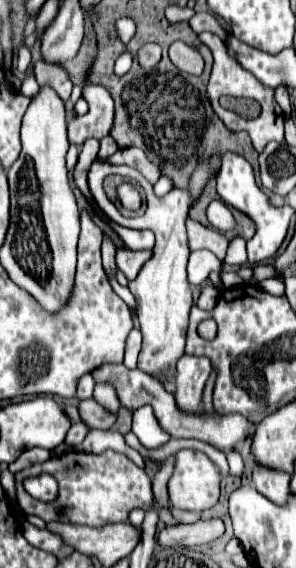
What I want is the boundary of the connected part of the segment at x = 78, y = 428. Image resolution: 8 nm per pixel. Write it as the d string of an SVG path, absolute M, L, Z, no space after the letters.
M82 422L74 424L74 426L68 430L64 444L66 444L66 446L70 446L70 448L78 448L78 446L82 444L82 440L84 440L86 432L88 432L88 426L86 426L86 424L82 424Z

